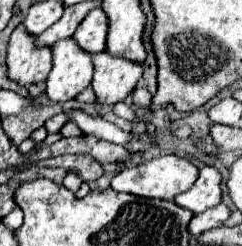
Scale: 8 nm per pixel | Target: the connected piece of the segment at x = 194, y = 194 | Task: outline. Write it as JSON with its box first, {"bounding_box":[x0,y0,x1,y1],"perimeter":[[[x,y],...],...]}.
{"bounding_box":[174,166,222,214],"perimeter":[[[202,166],[200,168],[200,178],[196,180],[196,184],[178,194],[174,198],[176,204],[180,204],[182,208],[188,208],[192,210],[194,214],[198,212],[204,212],[216,204],[222,202],[222,176],[220,176],[220,170],[214,168],[214,166]]]}

